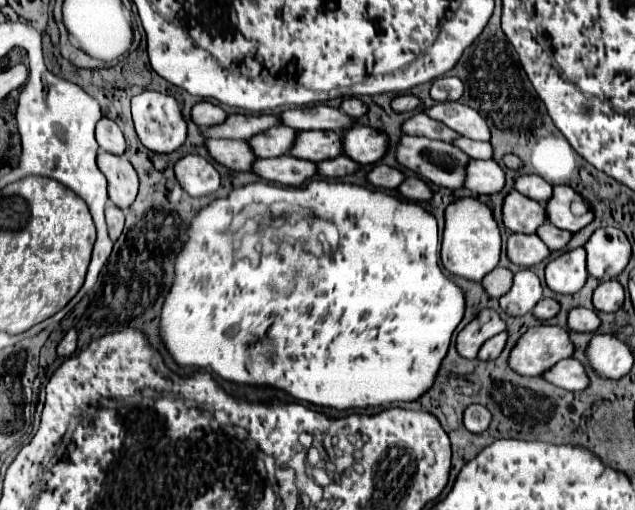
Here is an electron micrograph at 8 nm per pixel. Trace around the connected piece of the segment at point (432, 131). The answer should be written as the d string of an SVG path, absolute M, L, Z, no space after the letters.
M416 113L412 119L404 123L404 133L406 135L420 135L420 137L430 137L430 139L440 139L440 141L452 141L458 139L460 133L452 131L444 123L428 117L426 113Z

